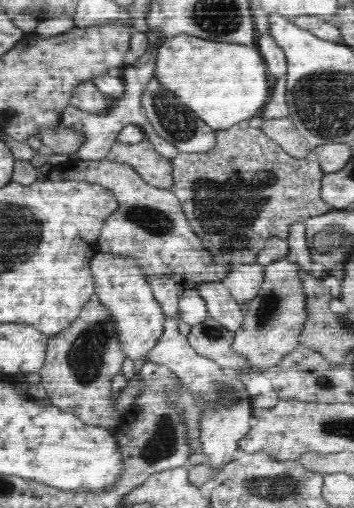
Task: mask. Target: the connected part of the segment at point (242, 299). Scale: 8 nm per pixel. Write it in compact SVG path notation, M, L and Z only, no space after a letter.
M241 264L231 269L221 280L239 304L250 302L261 289L264 265Z

